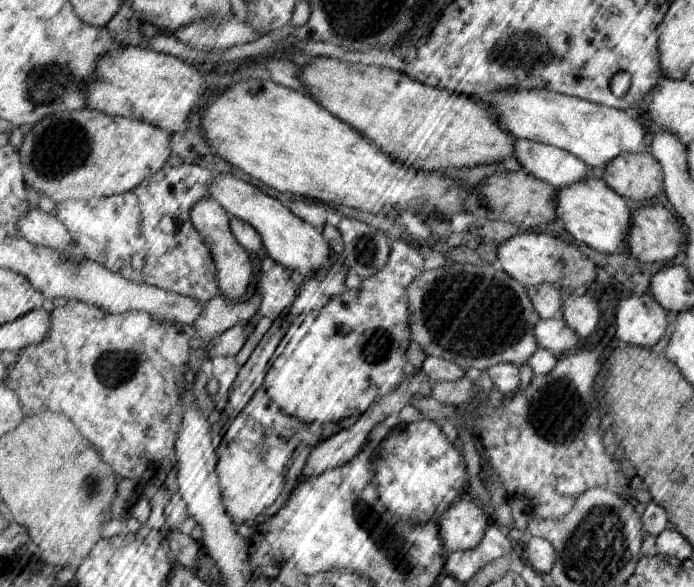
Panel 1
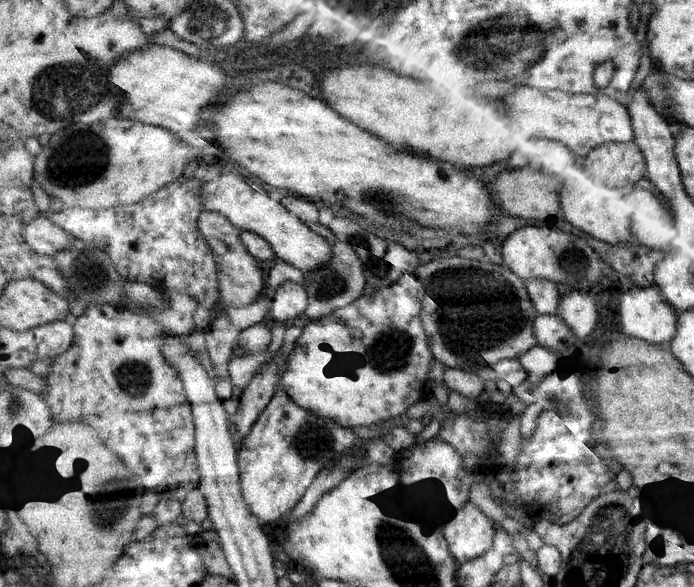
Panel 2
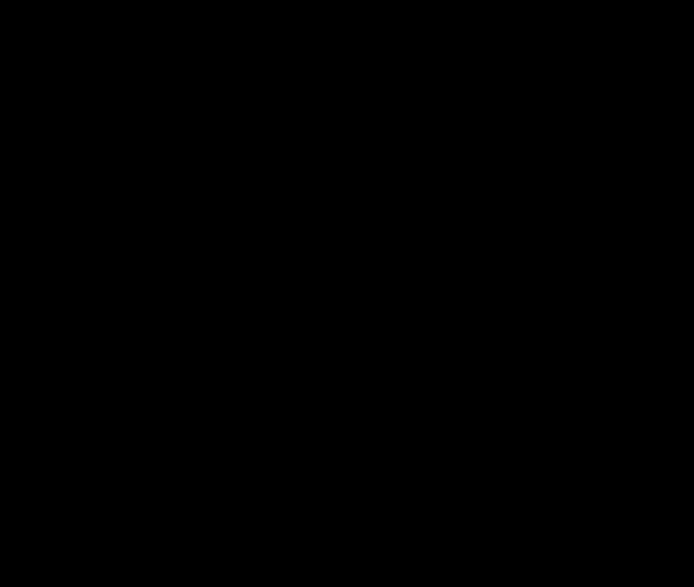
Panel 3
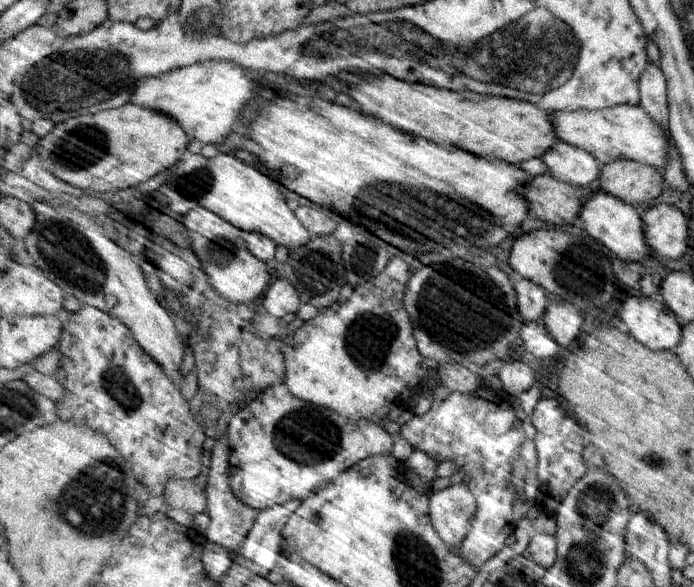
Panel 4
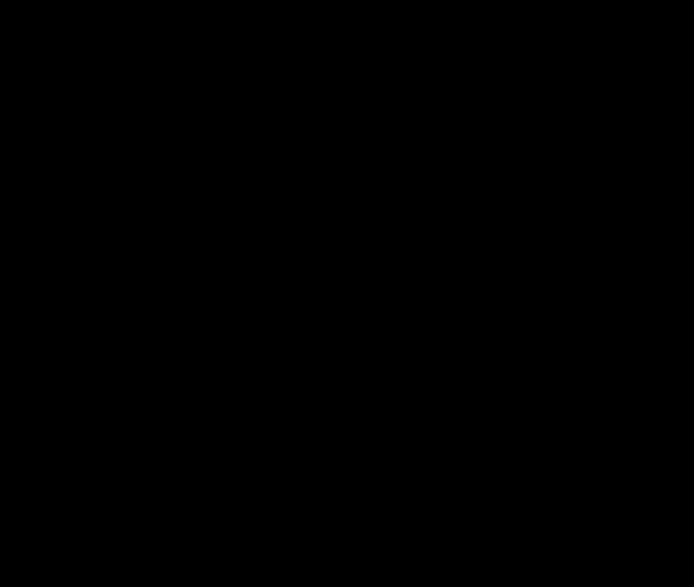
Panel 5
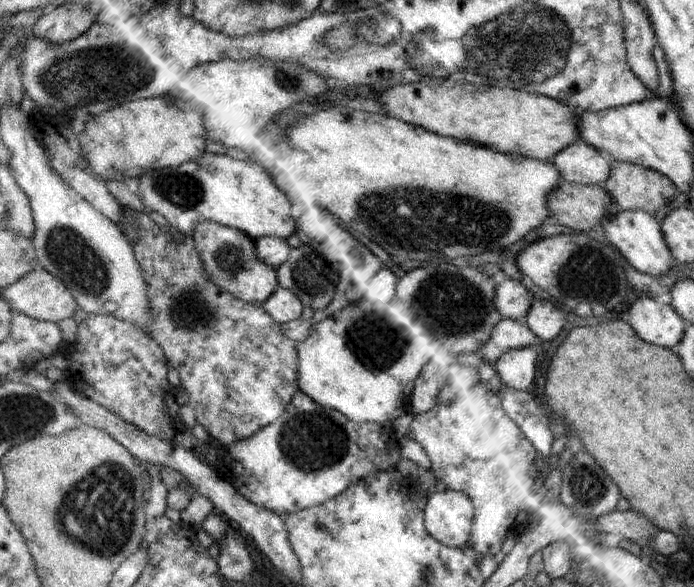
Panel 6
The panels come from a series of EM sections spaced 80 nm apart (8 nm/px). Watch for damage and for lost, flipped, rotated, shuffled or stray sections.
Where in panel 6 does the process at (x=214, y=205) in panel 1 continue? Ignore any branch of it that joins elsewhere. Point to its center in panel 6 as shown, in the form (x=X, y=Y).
(x=232, y=257)

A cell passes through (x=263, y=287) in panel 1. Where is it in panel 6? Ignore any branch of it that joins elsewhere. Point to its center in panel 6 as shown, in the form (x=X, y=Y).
(x=284, y=305)

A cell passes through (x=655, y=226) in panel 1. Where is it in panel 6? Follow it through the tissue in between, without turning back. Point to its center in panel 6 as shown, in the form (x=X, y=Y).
(x=687, y=237)

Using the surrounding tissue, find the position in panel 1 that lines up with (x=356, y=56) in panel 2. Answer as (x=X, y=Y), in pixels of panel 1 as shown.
(x=358, y=57)

